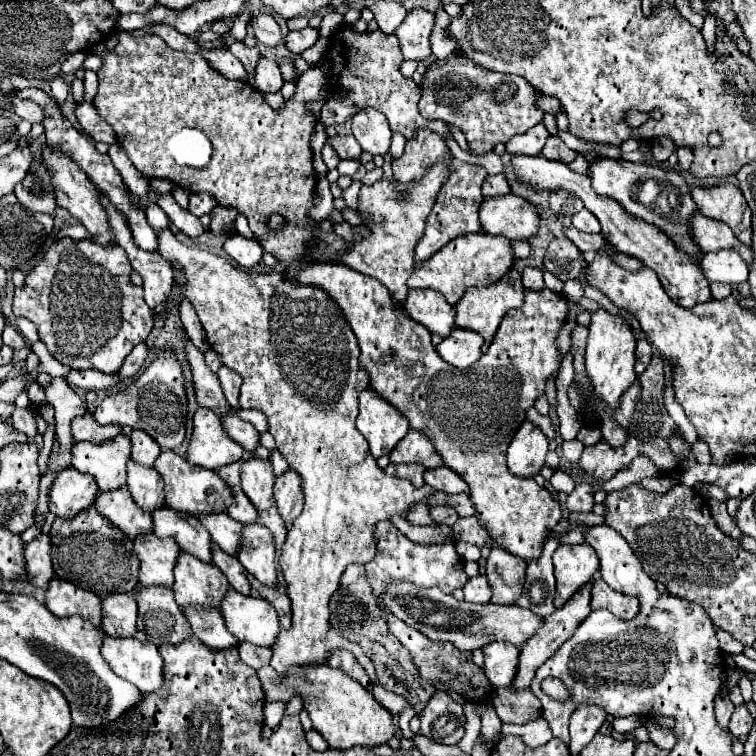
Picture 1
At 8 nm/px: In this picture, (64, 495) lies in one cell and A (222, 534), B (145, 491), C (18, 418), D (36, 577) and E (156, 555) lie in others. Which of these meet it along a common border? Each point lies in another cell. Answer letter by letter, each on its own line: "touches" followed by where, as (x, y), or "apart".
A: apart
B: apart
C: apart
D: apart
E: apart

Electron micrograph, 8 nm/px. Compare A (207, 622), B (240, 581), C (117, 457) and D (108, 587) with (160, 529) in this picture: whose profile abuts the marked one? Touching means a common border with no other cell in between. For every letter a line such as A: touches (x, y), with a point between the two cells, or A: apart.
A: apart
B: touches (210, 551)
C: apart
D: apart

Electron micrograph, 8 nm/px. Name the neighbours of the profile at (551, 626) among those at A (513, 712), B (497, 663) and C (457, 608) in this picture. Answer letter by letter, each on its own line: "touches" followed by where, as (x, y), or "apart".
A: touches (518, 690)
B: touches (517, 667)
C: touches (533, 633)

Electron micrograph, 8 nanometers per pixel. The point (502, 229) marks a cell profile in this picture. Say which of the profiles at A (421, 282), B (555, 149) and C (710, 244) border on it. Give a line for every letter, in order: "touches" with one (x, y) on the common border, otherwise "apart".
A: touches (496, 235)
B: apart
C: apart

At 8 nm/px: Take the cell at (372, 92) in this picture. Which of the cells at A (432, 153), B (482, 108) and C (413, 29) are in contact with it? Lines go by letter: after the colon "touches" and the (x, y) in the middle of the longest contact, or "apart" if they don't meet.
A: touches (426, 128)
B: touches (424, 116)
C: touches (399, 46)

